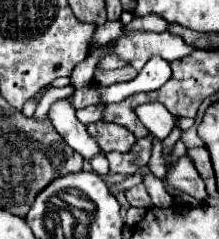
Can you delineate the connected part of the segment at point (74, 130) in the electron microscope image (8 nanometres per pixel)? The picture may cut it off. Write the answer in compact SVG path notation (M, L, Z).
M69 97L57 99L51 105L49 121L53 123L55 131L63 137L63 141L67 141L67 145L81 153L85 159L91 159L95 153L101 153L95 139L87 133L87 127L75 117L75 107Z

